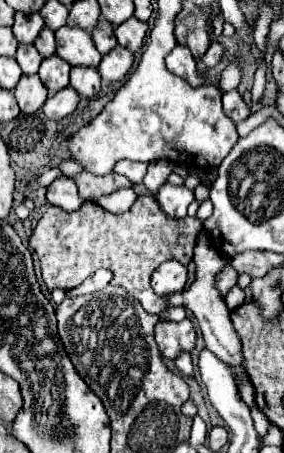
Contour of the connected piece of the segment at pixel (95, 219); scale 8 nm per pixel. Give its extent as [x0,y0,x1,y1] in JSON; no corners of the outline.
[30,195,202,315]

